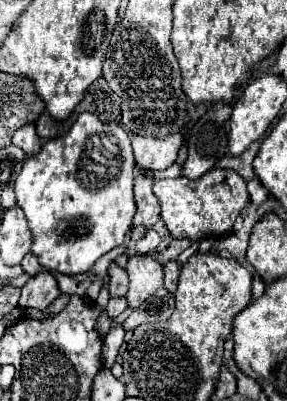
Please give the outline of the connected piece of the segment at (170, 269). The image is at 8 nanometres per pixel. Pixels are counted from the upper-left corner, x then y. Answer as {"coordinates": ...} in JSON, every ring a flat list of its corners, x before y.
{"coordinates":[[168,262,166,266,164,266,164,288,168,290,168,292,174,292,176,290,176,282,178,282,178,276,180,276,180,266,178,266,178,262]]}

